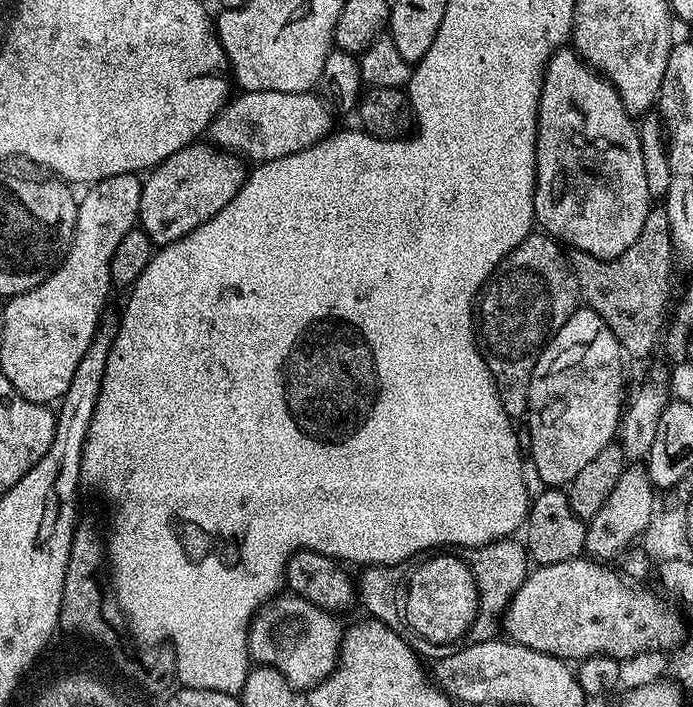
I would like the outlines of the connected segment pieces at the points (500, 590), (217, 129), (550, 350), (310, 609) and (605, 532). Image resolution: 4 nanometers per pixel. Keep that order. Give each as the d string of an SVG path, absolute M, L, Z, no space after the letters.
M514 538L496 540L493 543L484 544L482 547L453 549L455 556L464 556L464 565L472 564L472 570L476 572L476 616L472 618L472 624L476 624L476 632L468 636L456 636L452 653L466 645L477 644L480 641L491 639L499 629L501 618L518 586L525 581L530 571L530 557L527 547Z
M258 90L241 91L236 95L213 118L207 135L218 149L235 153L245 161L263 162L286 158L314 146L333 131L333 113L323 99L312 92Z
M587 306L577 307L574 314L570 314L568 320L563 321L553 331L549 341L544 345L544 351L540 353L538 362L532 371L530 378L530 398L528 399L528 410L526 413L526 421L528 420L528 440L526 436L526 444L532 447L532 460L530 456L530 464L536 467L536 472L540 475L541 485L544 486L567 486L572 483L574 478L578 478L578 473L588 465L594 462L594 458L598 454L602 454L602 450L606 450L606 446L613 443L617 439L620 431L620 421L622 413L626 405L626 394L624 396L624 360L626 361L626 353L621 348L618 339L611 333L604 319L602 319L593 308Z
M280 594L268 601L267 605L252 618L248 628L248 654L257 665L277 668L286 682L297 690L307 690L331 676L340 659L340 643L344 640L345 625L340 625L341 617L335 612L324 612L301 596Z
M625 467L614 490L610 490L610 498L602 502L602 510L598 510L598 514L594 514L592 519L587 521L588 533L584 543L587 555L601 562L619 561L623 553L641 539L650 525L651 516L658 508L656 496L657 489L652 487L647 471L643 467Z

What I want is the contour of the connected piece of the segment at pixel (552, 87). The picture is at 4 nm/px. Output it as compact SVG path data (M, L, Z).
M561 46L552 53L547 66L544 68L544 81L538 102L536 115L536 193L534 194L534 210L536 211L535 223L540 224L547 235L555 238L561 245L569 249L594 254L600 260L613 260L622 250L630 250L634 246L634 238L642 234L642 222L646 222L650 209L653 207L653 197L646 190L646 174L642 167L642 142L637 121L629 116L622 106L622 98L618 90L605 76L601 76L594 68L589 68L588 63L581 58L571 47Z

